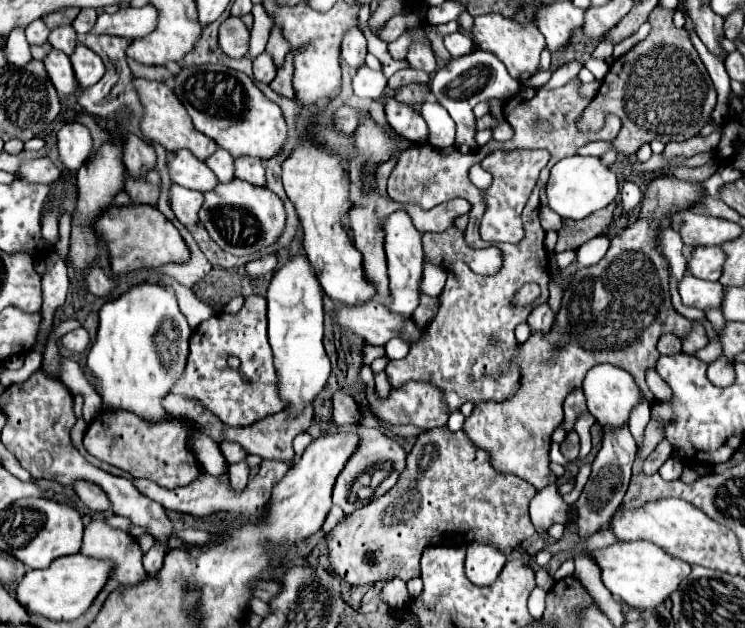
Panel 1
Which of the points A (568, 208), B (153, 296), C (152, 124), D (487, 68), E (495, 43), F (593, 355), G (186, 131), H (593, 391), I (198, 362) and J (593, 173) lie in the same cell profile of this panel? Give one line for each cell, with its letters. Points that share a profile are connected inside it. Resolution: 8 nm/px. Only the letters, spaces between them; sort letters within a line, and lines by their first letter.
A J
B
C G
D
E
F
H
I

